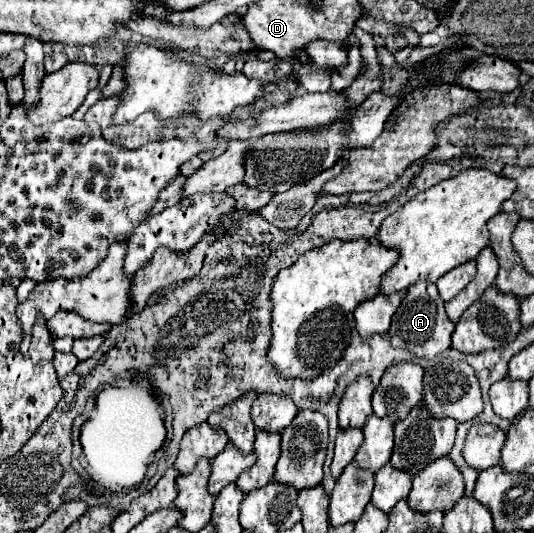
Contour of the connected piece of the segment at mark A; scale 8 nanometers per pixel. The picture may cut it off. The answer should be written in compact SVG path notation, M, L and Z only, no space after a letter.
M419 282L409 288L399 310L395 312L389 328L389 336L395 348L409 350L417 358L433 358L451 346L453 330L455 330L455 324L445 314L443 300L439 298L437 286L433 282Z

